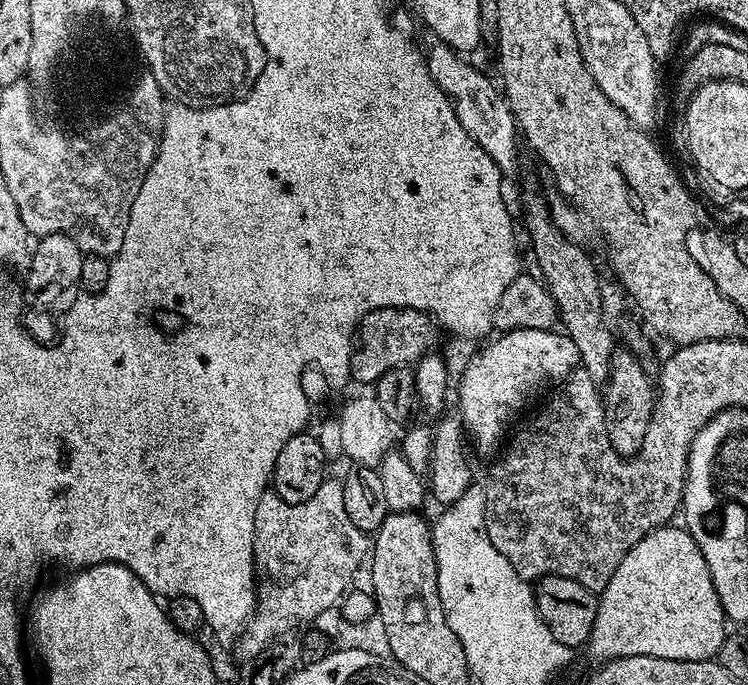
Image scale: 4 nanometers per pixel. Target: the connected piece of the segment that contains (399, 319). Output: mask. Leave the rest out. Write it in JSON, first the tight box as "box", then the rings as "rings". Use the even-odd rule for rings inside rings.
{"box":[350,308,441,385],"rings":[[[379,308],[370,310],[356,329],[350,370],[351,379],[360,384],[375,385],[382,374],[395,368],[415,365],[429,355],[440,340],[441,329],[433,317],[413,308]]]}

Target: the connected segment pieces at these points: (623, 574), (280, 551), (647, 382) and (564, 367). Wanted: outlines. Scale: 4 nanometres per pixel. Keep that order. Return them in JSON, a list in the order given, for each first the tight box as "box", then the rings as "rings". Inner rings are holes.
[{"box":[587,526,726,661],"rings":[[[683,526],[656,528],[638,546],[634,546],[618,562],[610,582],[598,593],[596,617],[592,633],[588,636],[587,651],[597,656],[597,661],[621,660],[631,656],[670,658],[671,660],[711,660],[719,657],[720,647],[726,639],[724,607],[714,590],[714,578],[710,578],[710,566]]]},{"box":[235,479,369,661],"rings":[[[324,479],[322,486],[318,486],[318,490],[305,504],[291,504],[283,500],[275,490],[265,490],[258,498],[258,506],[254,510],[254,558],[260,575],[256,611],[235,641],[241,661],[255,660],[256,655],[270,643],[268,628],[284,630],[291,620],[312,620],[330,611],[332,607],[333,611],[341,603],[344,593],[349,591],[351,584],[348,583],[352,575],[363,564],[365,567],[369,556],[369,533],[358,530],[358,526],[350,522],[350,514],[346,514],[343,479]]]},{"box":[602,350,656,458],"rings":[[[617,350],[612,354],[612,369],[602,388],[604,415],[608,421],[608,437],[610,446],[625,458],[636,456],[644,445],[646,430],[650,430],[652,412],[656,408],[654,380],[648,377],[643,368],[641,357],[631,350]],[[624,351],[624,352],[623,352]]]},{"box":[458,328,580,457],"rings":[[[547,328],[546,330],[514,330],[497,335],[493,344],[488,344],[477,356],[468,360],[464,373],[460,376],[460,409],[458,415],[464,424],[467,439],[476,447],[480,456],[495,457],[501,451],[500,439],[508,428],[508,420],[512,420],[543,388],[551,384],[563,385],[569,374],[580,362],[578,346],[563,331]]]}]

